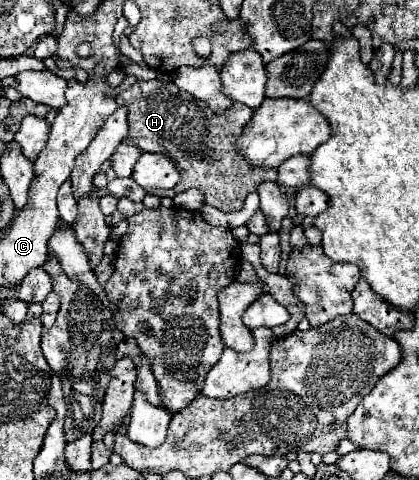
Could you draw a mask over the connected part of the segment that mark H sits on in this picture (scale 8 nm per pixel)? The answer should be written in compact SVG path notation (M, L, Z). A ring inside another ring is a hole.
M135 81L129 89L117 95L119 105L129 107L129 139L149 153L163 153L179 169L181 183L175 185L177 193L199 189L207 205L225 213L243 209L245 195L255 191L263 181L275 181L277 171L269 167L249 165L235 149L235 139L243 131L253 109L243 103L233 103L227 111L215 113L211 107L195 99L191 93L181 91L173 81Z

